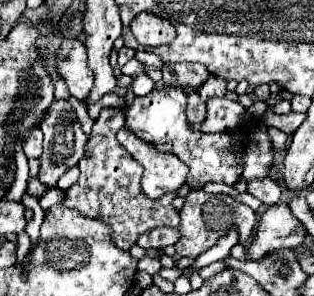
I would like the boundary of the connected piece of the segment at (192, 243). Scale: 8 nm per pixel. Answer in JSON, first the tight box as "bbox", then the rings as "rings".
{"bbox":[176,190,258,258],"rings":[[[192,190],[186,196],[186,202],[180,210],[180,234],[182,234],[182,238],[176,242],[178,256],[186,256],[186,258],[200,256],[202,252],[210,250],[222,236],[226,236],[234,224],[240,226],[240,244],[246,244],[254,238],[258,218],[256,218],[252,208],[234,200],[228,194],[208,194],[204,190]]]}

